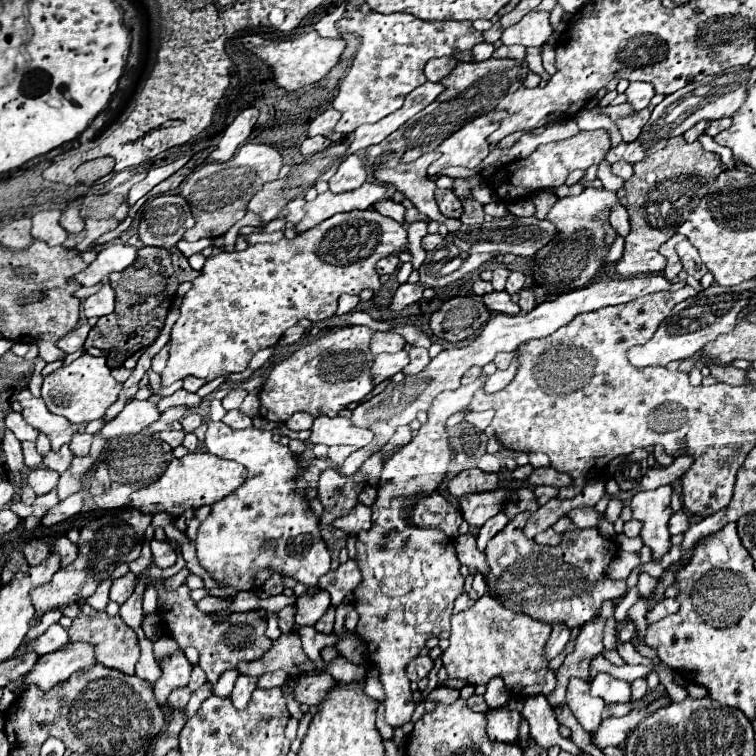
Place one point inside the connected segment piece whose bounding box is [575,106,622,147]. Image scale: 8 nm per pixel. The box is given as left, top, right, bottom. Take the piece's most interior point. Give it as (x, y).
(590, 120)

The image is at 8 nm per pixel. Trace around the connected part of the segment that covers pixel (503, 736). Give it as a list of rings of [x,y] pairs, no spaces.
[[[507,709],[487,711],[487,737],[491,741],[515,743],[521,721],[523,717],[517,711],[507,711]]]

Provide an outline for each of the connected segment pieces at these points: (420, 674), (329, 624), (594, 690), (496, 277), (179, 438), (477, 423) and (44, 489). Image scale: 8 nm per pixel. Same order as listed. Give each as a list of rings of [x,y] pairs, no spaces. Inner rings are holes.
[[[417,655],[407,665],[407,677],[411,681],[419,681],[419,679],[427,677],[431,669],[433,669],[433,659],[429,655]]]
[[[331,605],[327,612],[317,623],[315,623],[315,629],[319,631],[319,633],[325,633],[325,635],[331,635],[331,631],[333,631],[333,619],[335,619],[335,611],[336,608]]]
[[[599,673],[591,681],[591,695],[601,697],[605,703],[627,703],[631,689],[627,681],[619,681],[607,673]]]
[[[499,265],[499,267],[495,267],[493,269],[493,279],[491,279],[491,283],[493,283],[493,289],[495,291],[503,291],[505,289],[505,281],[507,281],[507,275],[509,275],[511,271],[505,267],[505,265]]]
[[[163,431],[163,433],[159,433],[159,437],[165,441],[165,443],[169,443],[173,449],[175,447],[179,447],[179,445],[183,445],[183,439],[185,439],[185,431]]]
[[[471,411],[471,413],[465,415],[465,421],[469,421],[473,427],[485,431],[487,425],[491,423],[493,415],[495,415],[495,411]]]
[[[45,467],[33,469],[27,475],[27,483],[33,487],[33,491],[37,495],[49,493],[53,487],[57,487],[57,481],[59,481],[59,473],[51,471],[51,469],[45,469]]]

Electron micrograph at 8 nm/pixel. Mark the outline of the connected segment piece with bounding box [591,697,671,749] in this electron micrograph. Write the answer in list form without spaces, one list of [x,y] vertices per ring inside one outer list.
[[[663,697],[663,699],[655,701],[653,705],[649,705],[649,707],[643,709],[643,711],[635,711],[635,709],[633,709],[629,715],[625,715],[625,717],[621,717],[621,719],[613,719],[613,717],[611,717],[611,719],[603,719],[601,725],[599,725],[599,729],[591,733],[591,743],[593,743],[595,747],[599,747],[599,749],[603,749],[603,747],[607,747],[607,745],[621,745],[621,743],[627,739],[629,731],[631,731],[645,715],[649,715],[649,711],[655,711],[655,709],[667,705],[667,703],[671,703],[671,699],[669,699],[669,697]]]

